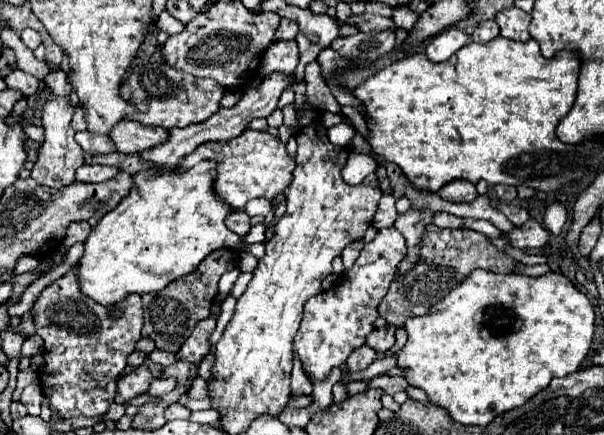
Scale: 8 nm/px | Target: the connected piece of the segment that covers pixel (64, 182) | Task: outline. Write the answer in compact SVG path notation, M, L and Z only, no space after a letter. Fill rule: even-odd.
M54 98L42 110L42 126L44 126L44 144L38 152L38 162L32 168L32 178L50 188L62 188L74 182L74 172L84 162L84 150L78 142L74 142L74 130L70 128L74 108L70 106L68 98Z

